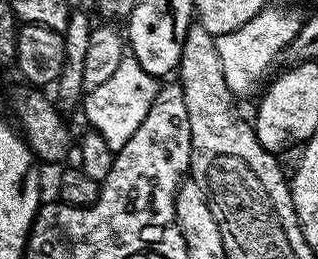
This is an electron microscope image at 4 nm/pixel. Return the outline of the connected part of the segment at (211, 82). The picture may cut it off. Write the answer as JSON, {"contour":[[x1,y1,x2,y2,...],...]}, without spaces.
{"contour":[[198,21,192,22,183,42,177,79,184,89,192,133,190,178,201,179,205,165,211,161,213,155,249,157,249,163,255,169,255,173,261,177,261,181,265,181,267,189,275,195,277,209,281,211,283,217,283,186,289,182,288,176,283,175,282,169,279,168,279,163,275,160,278,158,272,152,265,150,261,141,257,141,252,124,235,116,235,111,231,108,233,94,229,85,225,85,225,73,221,73,221,57,217,57,215,36,210,35]]}

